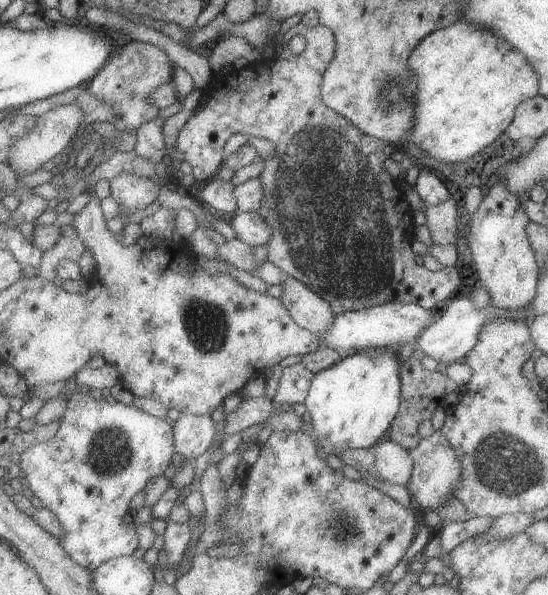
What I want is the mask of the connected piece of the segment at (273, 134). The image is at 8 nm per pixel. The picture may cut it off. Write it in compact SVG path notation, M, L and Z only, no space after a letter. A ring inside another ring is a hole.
M300 23L285 32L281 43L282 56L272 57L267 61L246 64L245 67L238 70L217 74L208 82L208 85L203 89L203 97L195 110L196 112L192 114L192 117L178 132L177 148L185 155L185 161L193 168L192 174L195 179L210 180L210 178L216 178L218 172L225 166L224 146L226 146L230 136L239 133L247 136L248 139L253 137L266 139L274 145L275 155L270 160L264 160L264 169L259 175L262 178L262 182L264 182L264 192L266 192L259 213L272 226L272 240L267 245L270 252L270 261L276 267L279 267L282 272L289 273L297 280L304 282L311 290L314 290L327 302L330 302L335 314L355 312L356 310L363 310L364 308L379 306L388 302L412 303L420 305L424 309L434 310L436 302L442 302L444 298L448 298L454 292L454 288L458 286L458 276L456 276L454 268L444 267L437 272L431 272L426 270L424 266L416 266L414 264L414 254L410 250L410 238L412 238L410 202L406 200L406 193L400 190L396 182L394 182L394 177L390 176L384 169L384 162L392 156L395 146L386 140L365 134L361 129L356 128L350 120L346 120L344 116L340 116L338 112L334 112L332 108L329 108L322 98L322 84L325 81L326 70L337 56L337 37L328 26L320 25L316 28L308 28L308 26ZM298 34L305 35L309 39L305 44L305 49L300 54L294 54L290 42Z

